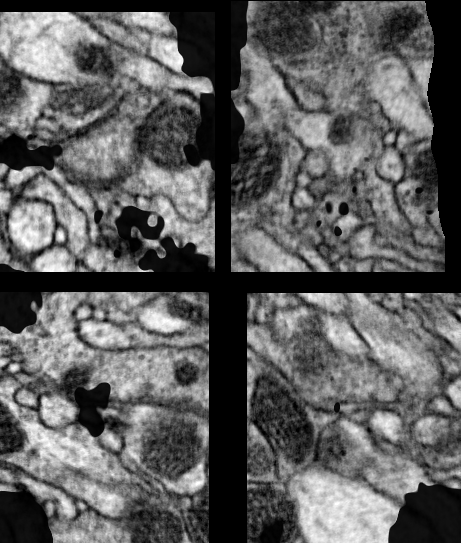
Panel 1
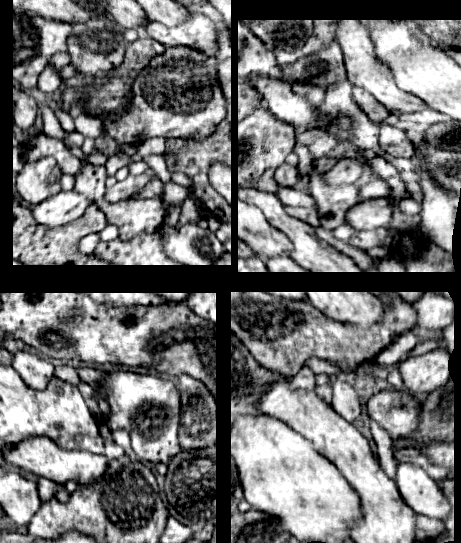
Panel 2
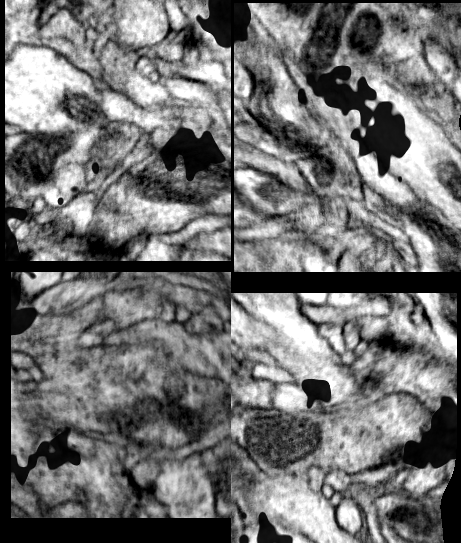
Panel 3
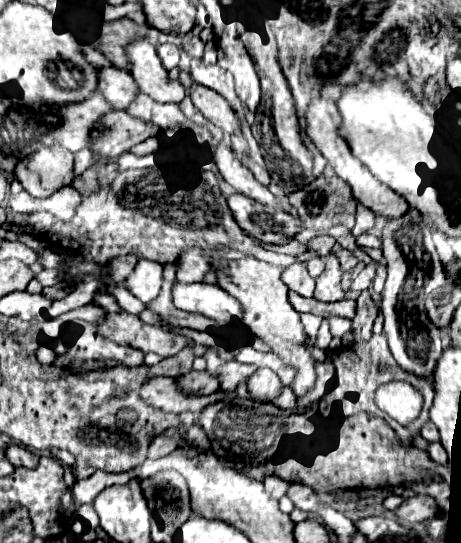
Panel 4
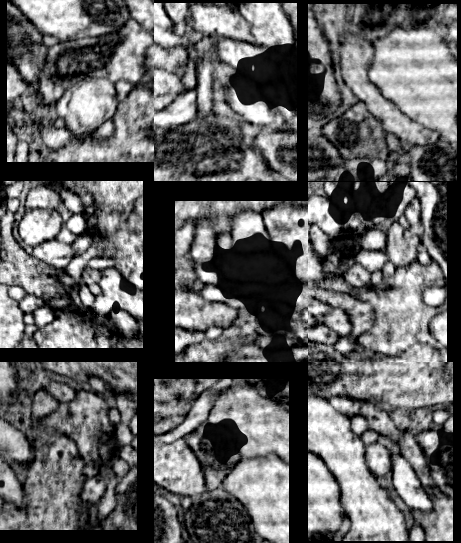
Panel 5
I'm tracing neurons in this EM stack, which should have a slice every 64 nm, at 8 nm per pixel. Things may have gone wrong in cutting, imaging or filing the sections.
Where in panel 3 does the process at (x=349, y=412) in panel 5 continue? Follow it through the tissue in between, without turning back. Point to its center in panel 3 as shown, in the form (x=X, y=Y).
(x=316, y=477)

